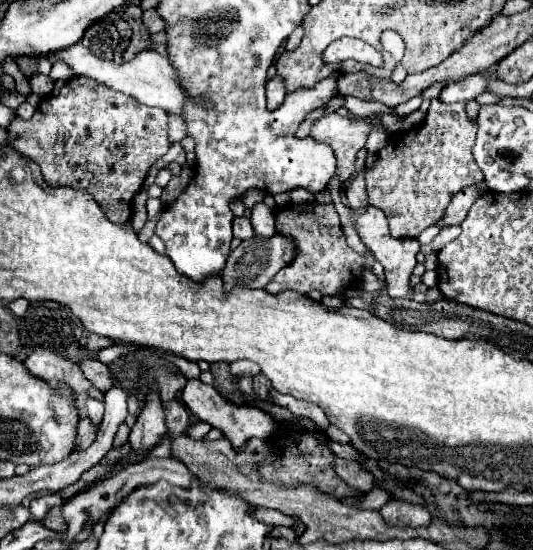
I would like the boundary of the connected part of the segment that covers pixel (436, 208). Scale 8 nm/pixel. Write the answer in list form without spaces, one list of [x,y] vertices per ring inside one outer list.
[[[431,100],[423,124],[419,124],[409,132],[403,132],[399,138],[391,138],[387,146],[381,152],[377,152],[375,166],[365,172],[365,182],[367,182],[365,190],[369,204],[385,212],[393,238],[417,238],[427,226],[437,224],[443,218],[445,208],[459,190],[483,182],[483,172],[473,158],[475,130],[477,130],[475,124],[467,118],[465,102],[443,104],[439,100]]]

